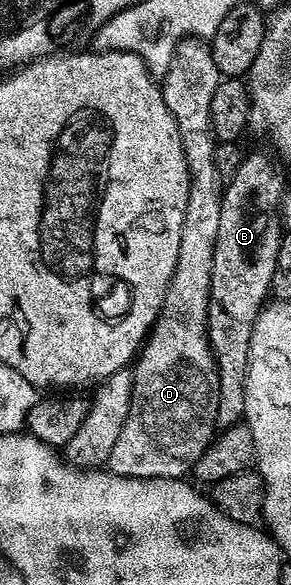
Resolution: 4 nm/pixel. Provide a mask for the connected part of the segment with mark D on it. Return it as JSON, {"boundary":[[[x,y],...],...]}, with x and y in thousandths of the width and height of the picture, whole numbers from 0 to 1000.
{"boundary":[[[636,65],[608,75],[588,99],[588,109],[570,116],[560,130],[550,133],[546,144],[553,161],[560,162],[560,176],[574,176],[574,190],[588,190],[588,197],[601,203],[601,210],[615,217],[615,238],[629,244],[629,272],[643,272],[643,292],[649,294],[649,325],[643,326],[643,361],[629,368],[629,402],[615,409],[615,443],[601,450],[601,463],[588,470],[588,484],[567,499],[567,509],[553,518],[553,535],[543,537],[536,550],[495,585],[491,595],[481,598],[478,609],[467,612],[464,626],[454,632],[457,665],[454,679],[443,689],[443,708],[433,709],[430,720],[419,723],[405,749],[395,750],[395,761],[381,764],[375,785],[368,790],[371,807],[395,812],[423,812],[426,815],[488,815],[491,819],[574,819],[601,822],[632,817],[639,810],[663,800],[663,790],[718,766],[735,745],[739,728],[746,726],[746,691],[753,689],[749,655],[746,655],[746,622],[732,612],[732,602],[718,591],[718,568],[711,566],[711,532],[718,530],[718,492],[725,491],[725,450],[739,436],[739,409],[753,402],[753,361],[759,359],[759,332],[766,328],[766,311],[746,303],[739,267],[753,260],[749,243],[732,231],[732,212],[725,210],[725,169],[739,162],[746,147],[759,144],[766,133],[759,125],[739,115],[739,101],[732,99],[722,79],[687,65]]]}

